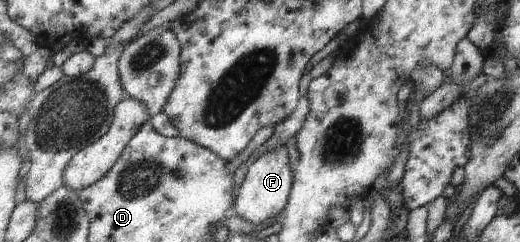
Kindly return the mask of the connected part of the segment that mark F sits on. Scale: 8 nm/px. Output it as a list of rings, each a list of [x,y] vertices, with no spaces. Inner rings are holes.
[[[286,144],[279,150],[273,150],[259,157],[248,167],[235,200],[233,213],[256,225],[268,220],[272,221],[279,214],[284,214],[290,196],[293,194],[293,176],[297,176],[297,172],[293,172],[293,164],[289,164],[290,147],[290,144]]]

